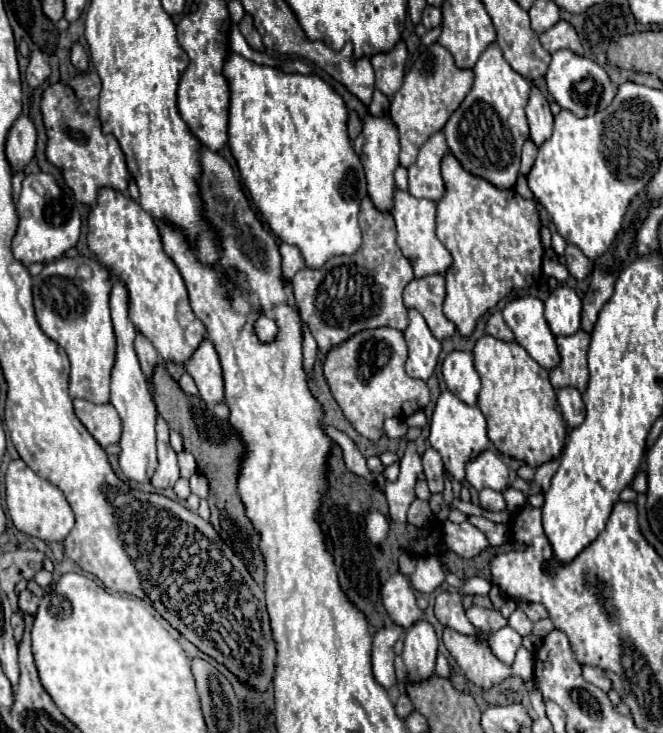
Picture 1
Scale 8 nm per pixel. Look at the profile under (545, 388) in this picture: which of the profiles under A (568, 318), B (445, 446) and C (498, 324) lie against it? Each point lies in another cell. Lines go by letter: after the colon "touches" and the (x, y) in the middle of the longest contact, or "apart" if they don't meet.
A: apart
B: touches (486, 425)
C: touches (499, 338)

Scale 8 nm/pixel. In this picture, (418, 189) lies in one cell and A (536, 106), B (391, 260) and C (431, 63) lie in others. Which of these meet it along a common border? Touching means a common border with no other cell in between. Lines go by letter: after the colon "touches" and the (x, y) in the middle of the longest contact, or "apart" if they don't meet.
A: apart
B: apart
C: touches (422, 144)

